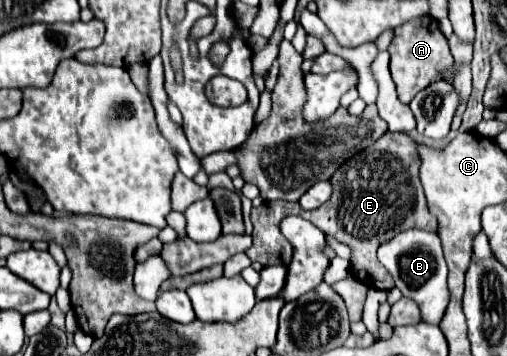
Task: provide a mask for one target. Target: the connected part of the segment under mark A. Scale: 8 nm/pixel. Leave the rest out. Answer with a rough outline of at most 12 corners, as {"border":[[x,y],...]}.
{"border":[[437,19],[395,27],[397,95],[409,103],[453,55]]}

